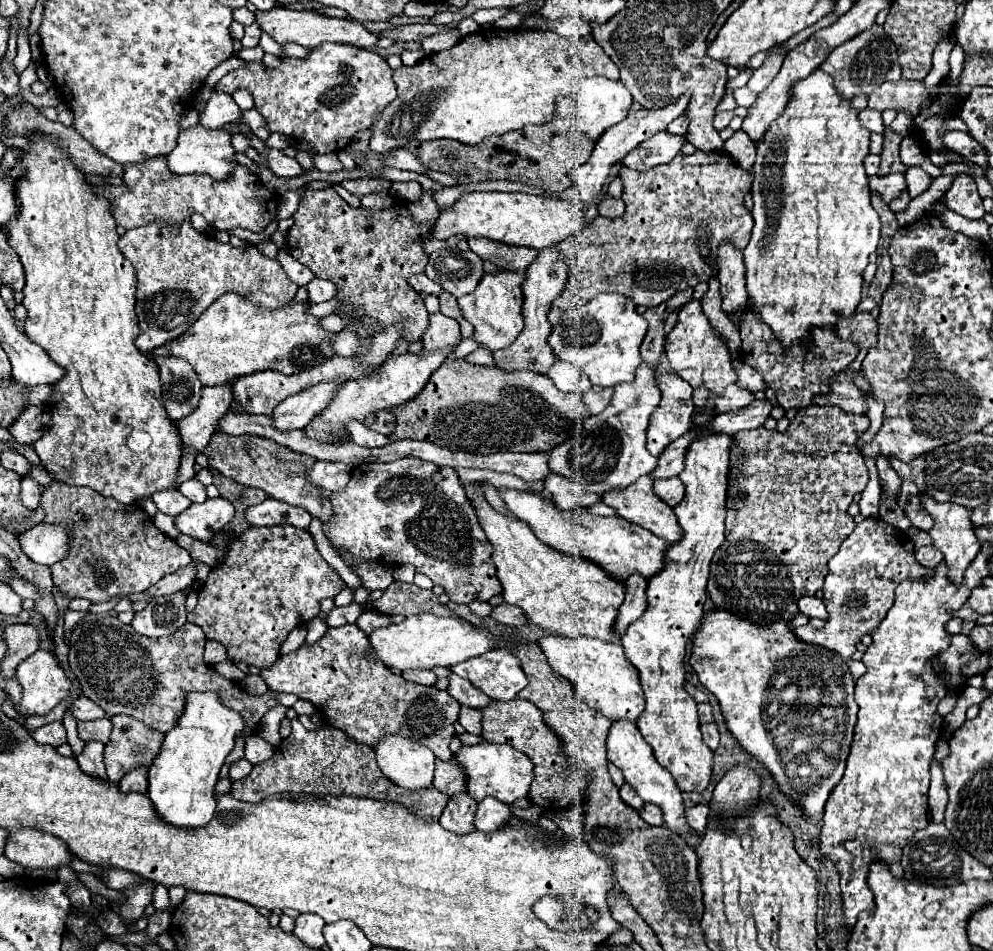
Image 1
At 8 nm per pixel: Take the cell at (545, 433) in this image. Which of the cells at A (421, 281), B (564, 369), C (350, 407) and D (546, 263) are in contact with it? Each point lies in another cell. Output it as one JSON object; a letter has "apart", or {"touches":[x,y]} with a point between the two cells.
{"A":"apart","B":{"touches":[559,389]},"C":{"touches":[424,384]},"D":{"touches":[520,370]}}

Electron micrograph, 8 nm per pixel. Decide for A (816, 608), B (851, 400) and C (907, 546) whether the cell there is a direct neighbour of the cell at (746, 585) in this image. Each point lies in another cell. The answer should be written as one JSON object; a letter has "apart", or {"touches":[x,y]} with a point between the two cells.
{"A":{"touches":[800,600]},"B":{"touches":[838,407]},"C":{"touches":[834,555]}}

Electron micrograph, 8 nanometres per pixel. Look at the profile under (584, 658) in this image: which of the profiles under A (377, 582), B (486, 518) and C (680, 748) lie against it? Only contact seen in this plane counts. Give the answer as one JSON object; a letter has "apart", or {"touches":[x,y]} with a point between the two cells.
{"A":"apart","B":{"touches":[585,636]},"C":{"touches":[638,677]}}

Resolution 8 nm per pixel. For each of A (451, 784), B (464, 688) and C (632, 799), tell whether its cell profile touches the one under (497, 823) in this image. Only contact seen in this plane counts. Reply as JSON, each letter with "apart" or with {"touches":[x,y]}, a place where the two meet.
{"A":"apart","B":"apart","C":"apart"}

